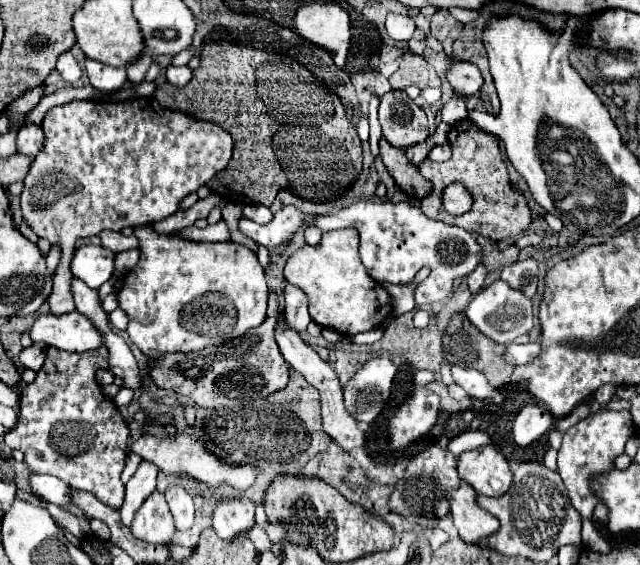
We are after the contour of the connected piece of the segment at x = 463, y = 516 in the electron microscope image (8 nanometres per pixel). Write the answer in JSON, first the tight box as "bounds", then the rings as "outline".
{"bounds":[447,482,499,544],"outline":[[[465,482],[457,490],[447,490],[449,510],[459,536],[467,544],[481,544],[489,534],[497,532],[499,520],[475,504],[475,490]]]}

